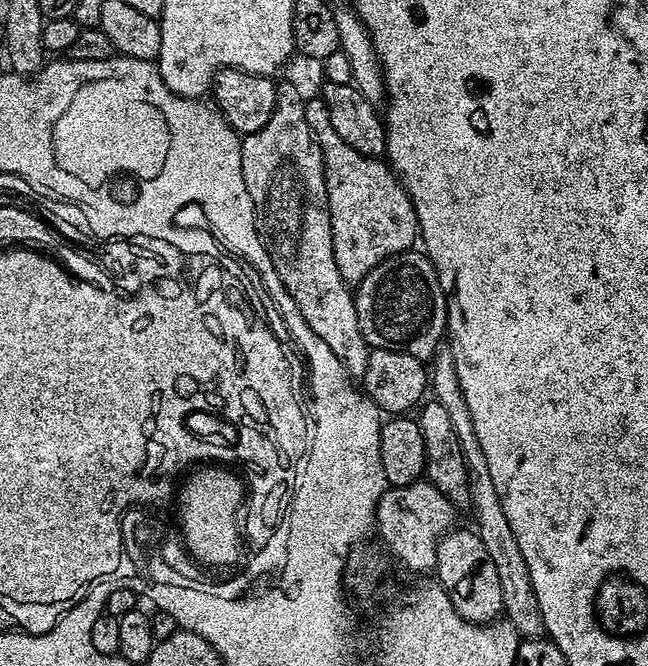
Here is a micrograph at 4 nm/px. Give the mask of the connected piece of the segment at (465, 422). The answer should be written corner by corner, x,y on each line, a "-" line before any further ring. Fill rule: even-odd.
447,350
437,352
430,361
430,392
449,412
450,423
454,425
454,434
458,434
459,445
462,446
466,477
469,478
470,512
476,519
474,531
478,538
482,538
482,546
486,546
490,559
494,561
498,582
502,582
503,615
521,638
543,637
544,619
542,610
538,610
538,598
534,594
534,586
526,570
526,558
522,558
518,538
514,538
514,530
510,530
510,522
506,522
506,514
502,514
502,502
498,498
498,490
494,490
494,477
490,474
490,466
486,463
486,454
478,443
478,434
470,418
470,406
466,406
466,398
462,398
462,386
458,382
458,370
454,368
454,358

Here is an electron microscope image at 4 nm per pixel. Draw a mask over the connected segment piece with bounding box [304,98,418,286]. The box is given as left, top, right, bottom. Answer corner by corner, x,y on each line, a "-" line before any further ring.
309,99
304,109
306,122
324,159
334,262
338,262
344,281
355,286
378,262
409,251
415,245
412,243
417,243
416,211
408,192
383,159
362,154
338,138
334,126
330,126
330,113
323,99

